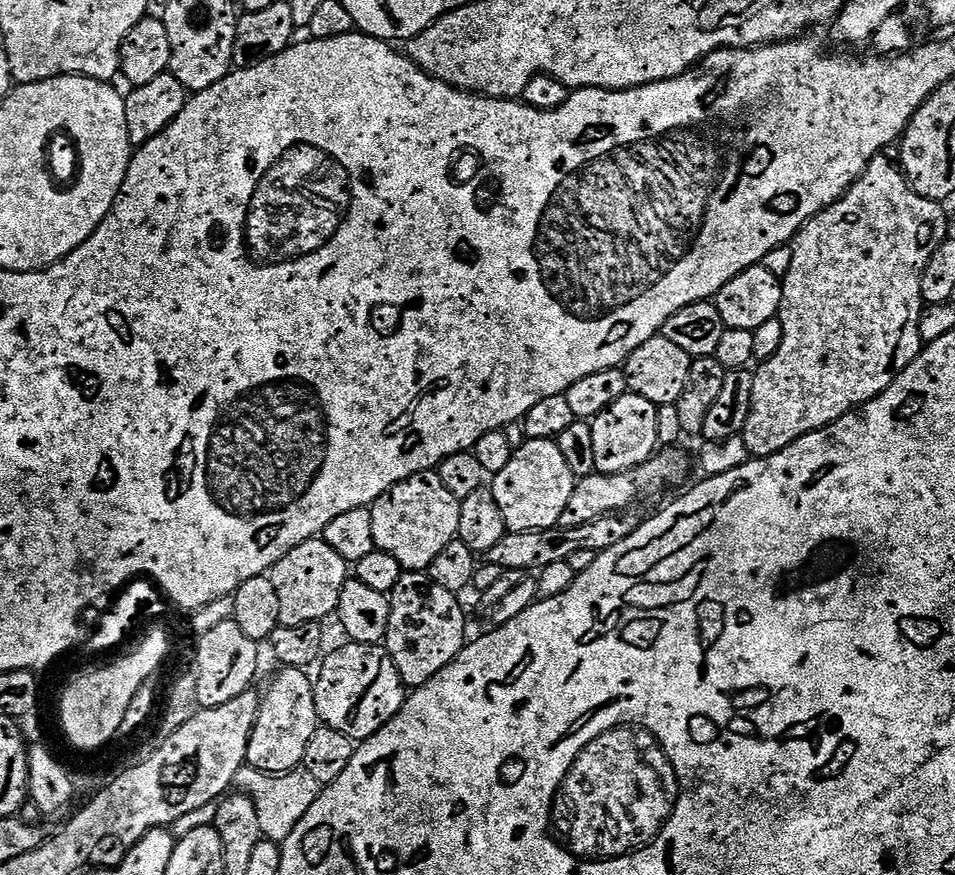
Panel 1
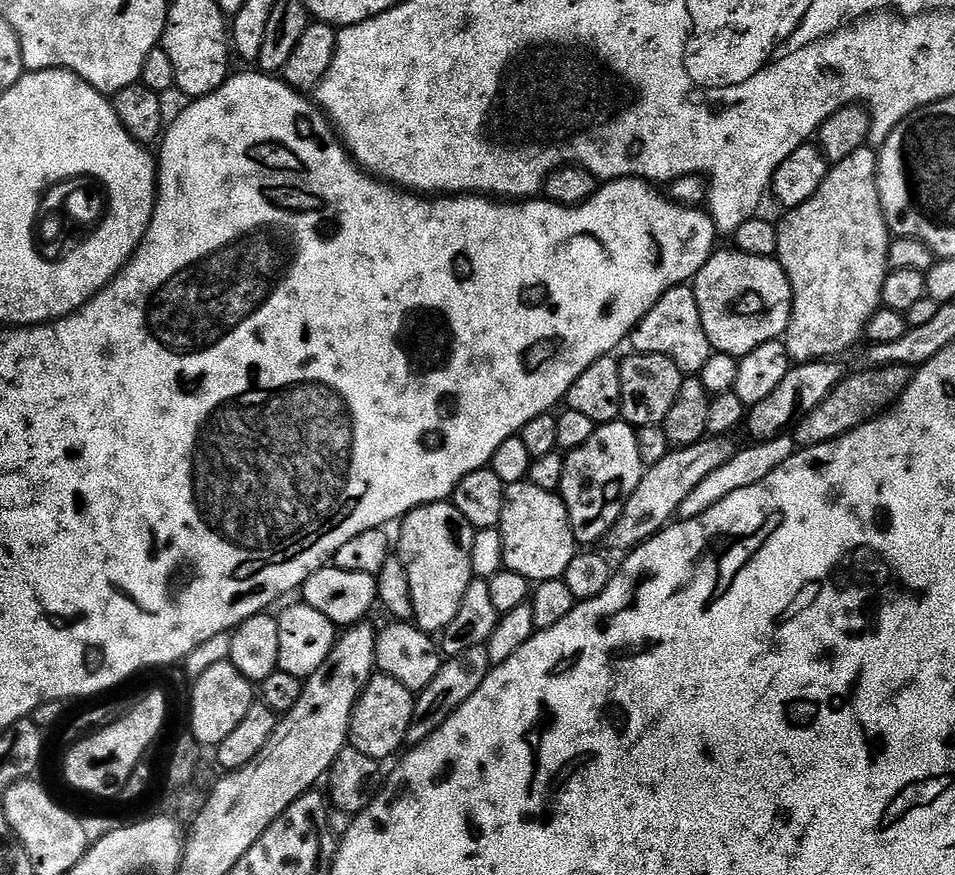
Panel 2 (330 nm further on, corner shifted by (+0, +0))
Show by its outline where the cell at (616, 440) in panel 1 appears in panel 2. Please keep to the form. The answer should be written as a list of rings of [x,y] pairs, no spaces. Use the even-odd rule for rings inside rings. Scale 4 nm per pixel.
[[[623,419],[599,425],[587,442],[582,442],[582,446],[571,449],[564,456],[558,495],[564,500],[577,545],[592,546],[595,540],[604,540],[609,535],[645,469],[637,429],[625,424]]]

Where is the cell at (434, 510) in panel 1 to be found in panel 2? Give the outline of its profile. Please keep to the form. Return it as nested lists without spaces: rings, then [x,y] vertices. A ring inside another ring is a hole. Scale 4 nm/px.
[[[424,502],[403,517],[398,536],[398,555],[404,563],[406,578],[410,582],[412,594],[412,615],[417,628],[429,634],[443,633],[450,622],[454,622],[454,614],[458,614],[458,606],[462,606],[462,598],[473,580],[470,550],[474,546],[477,529],[451,502]]]

